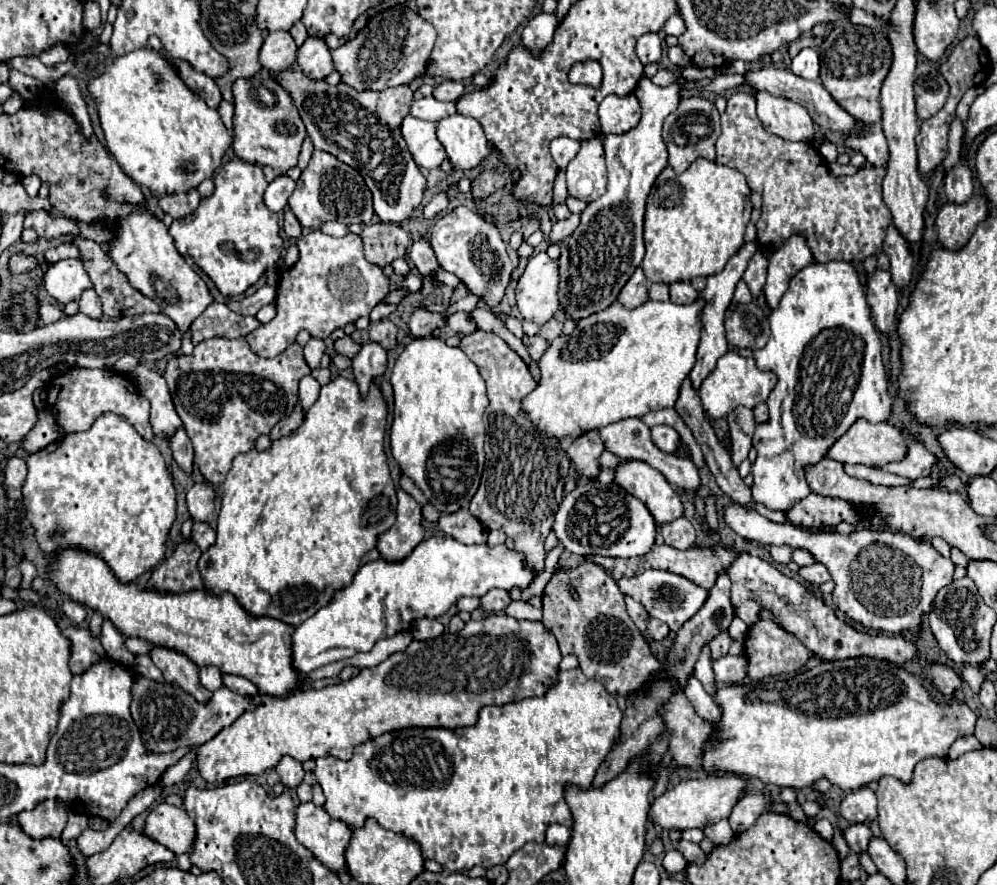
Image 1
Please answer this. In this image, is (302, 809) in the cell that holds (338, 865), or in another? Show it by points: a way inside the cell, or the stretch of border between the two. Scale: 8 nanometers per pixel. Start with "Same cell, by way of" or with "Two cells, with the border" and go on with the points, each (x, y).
Same cell, by way of (326, 854), (305, 821)

